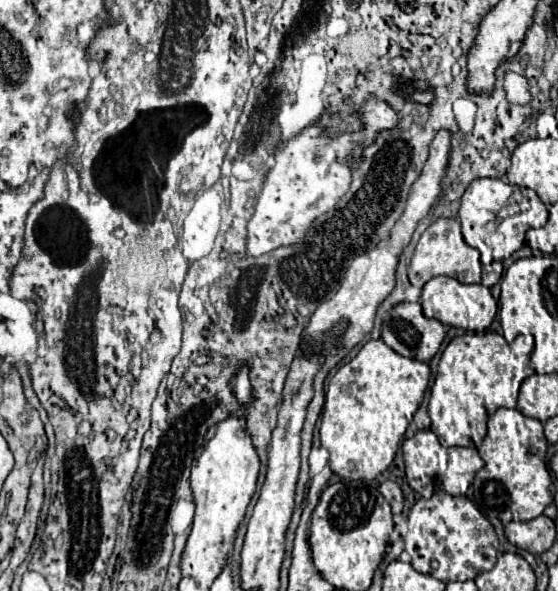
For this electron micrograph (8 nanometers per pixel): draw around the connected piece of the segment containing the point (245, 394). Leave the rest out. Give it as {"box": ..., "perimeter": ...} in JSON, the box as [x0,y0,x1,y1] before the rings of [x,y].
{"box":[231,367,251,405],"perimeter":[[[243,367],[243,369],[233,377],[233,381],[231,381],[231,387],[233,387],[233,391],[235,391],[239,403],[243,403],[243,405],[247,405],[247,403],[251,401],[251,385],[249,385],[247,371],[249,371],[249,369]]]}

